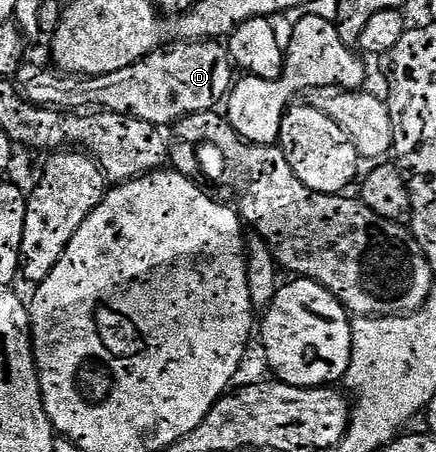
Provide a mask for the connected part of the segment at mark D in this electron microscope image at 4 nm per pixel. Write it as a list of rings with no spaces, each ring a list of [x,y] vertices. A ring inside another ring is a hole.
[[[180,39],[168,43],[143,57],[129,67],[121,67],[121,71],[113,71],[109,75],[84,77],[82,75],[64,75],[50,68],[38,69],[30,63],[24,64],[17,74],[17,84],[27,100],[34,105],[45,105],[48,109],[60,111],[87,111],[94,107],[99,111],[120,113],[148,121],[160,127],[174,126],[175,122],[194,113],[205,113],[216,108],[215,105],[224,100],[232,92],[231,69],[233,62],[226,44],[218,45],[212,39]]]

